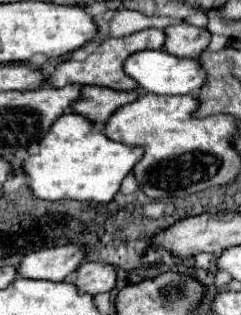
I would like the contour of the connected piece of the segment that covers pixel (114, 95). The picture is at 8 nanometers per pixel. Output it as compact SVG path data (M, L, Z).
M83 86L83 96L79 104L75 104L71 110L89 116L89 120L93 120L95 124L105 124L117 108L137 100L139 92L141 88L131 92L121 92L105 86Z

